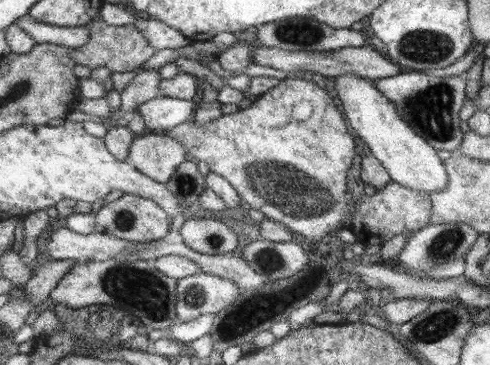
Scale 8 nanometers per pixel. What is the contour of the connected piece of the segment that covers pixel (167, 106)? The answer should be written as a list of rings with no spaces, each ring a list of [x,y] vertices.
[[[160,95],[140,104],[136,110],[143,118],[145,131],[159,133],[192,118],[196,105],[197,100]]]

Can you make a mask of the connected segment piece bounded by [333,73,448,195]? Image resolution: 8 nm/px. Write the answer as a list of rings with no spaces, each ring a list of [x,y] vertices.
[[[345,73],[334,78],[333,86],[341,100],[347,122],[370,149],[369,153],[382,163],[391,181],[428,195],[446,188],[448,174],[444,162],[437,157],[437,152],[422,136],[415,134],[413,127],[401,118],[381,91],[371,85],[371,80]]]

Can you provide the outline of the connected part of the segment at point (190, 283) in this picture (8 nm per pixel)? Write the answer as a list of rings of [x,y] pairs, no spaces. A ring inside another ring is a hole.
[[[201,272],[177,281],[176,322],[189,322],[202,314],[213,314],[233,304],[239,289],[227,278]]]

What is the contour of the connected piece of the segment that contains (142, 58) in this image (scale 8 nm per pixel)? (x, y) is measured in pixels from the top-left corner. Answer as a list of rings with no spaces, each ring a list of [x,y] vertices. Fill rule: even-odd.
[[[95,18],[87,22],[87,25],[83,25],[83,28],[87,28],[89,41],[81,47],[69,49],[69,54],[73,62],[86,66],[90,70],[105,67],[110,73],[133,72],[139,66],[143,66],[143,62],[149,61],[156,52],[155,48],[149,46],[144,36],[131,24],[109,26],[99,18]]]

